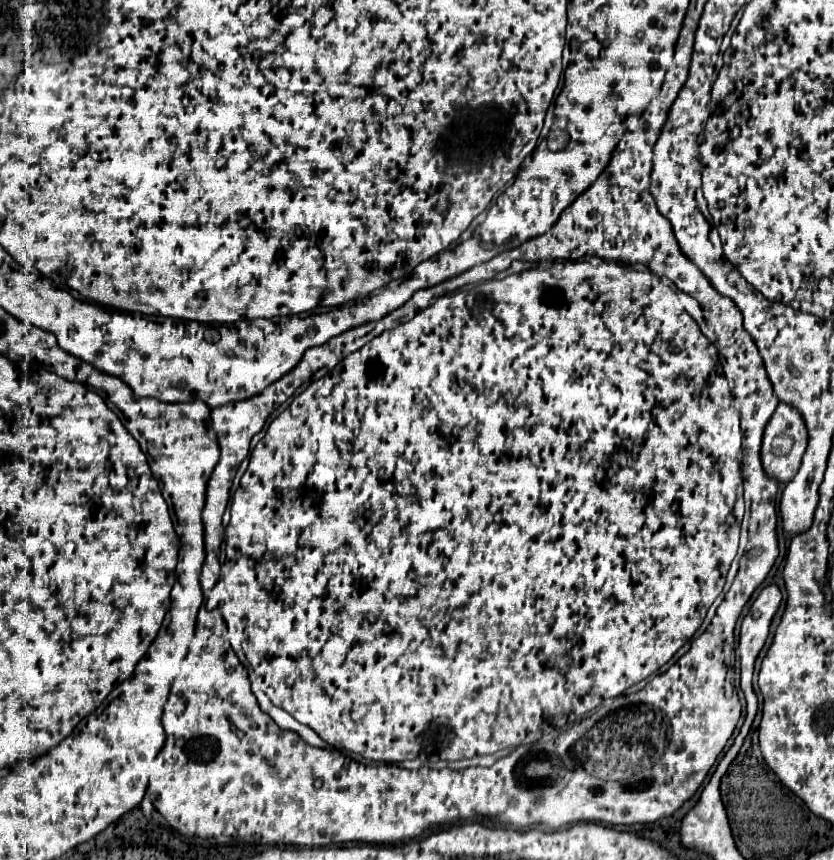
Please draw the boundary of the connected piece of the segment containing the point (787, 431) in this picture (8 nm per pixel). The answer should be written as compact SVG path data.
M778 404L774 416L770 418L770 422L764 430L764 440L762 440L764 472L770 478L774 478L776 482L790 482L796 476L796 470L800 468L802 454L806 450L806 442L808 442L808 434L806 434L806 426L804 426L804 420L800 418L800 414L794 408L790 408L788 404Z

